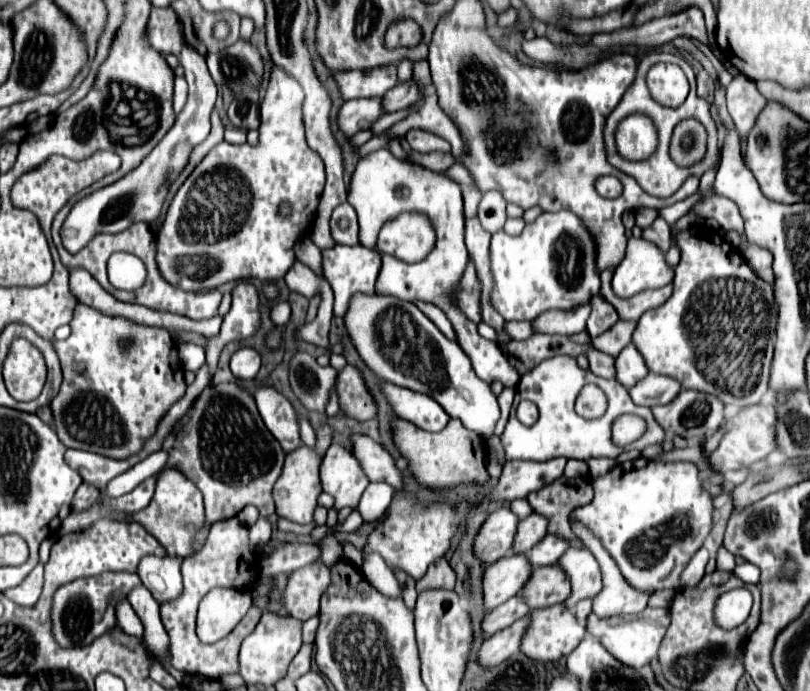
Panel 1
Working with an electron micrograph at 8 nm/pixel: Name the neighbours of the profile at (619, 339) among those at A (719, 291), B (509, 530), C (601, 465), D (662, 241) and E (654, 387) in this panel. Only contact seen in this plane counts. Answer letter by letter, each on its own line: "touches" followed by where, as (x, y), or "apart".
A: touches (632, 332)
B: apart
C: apart
D: apart
E: apart

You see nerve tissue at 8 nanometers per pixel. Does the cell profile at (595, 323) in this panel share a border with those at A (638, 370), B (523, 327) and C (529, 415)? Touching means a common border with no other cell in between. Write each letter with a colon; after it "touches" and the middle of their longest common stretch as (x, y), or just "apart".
A: apart
B: apart
C: apart

